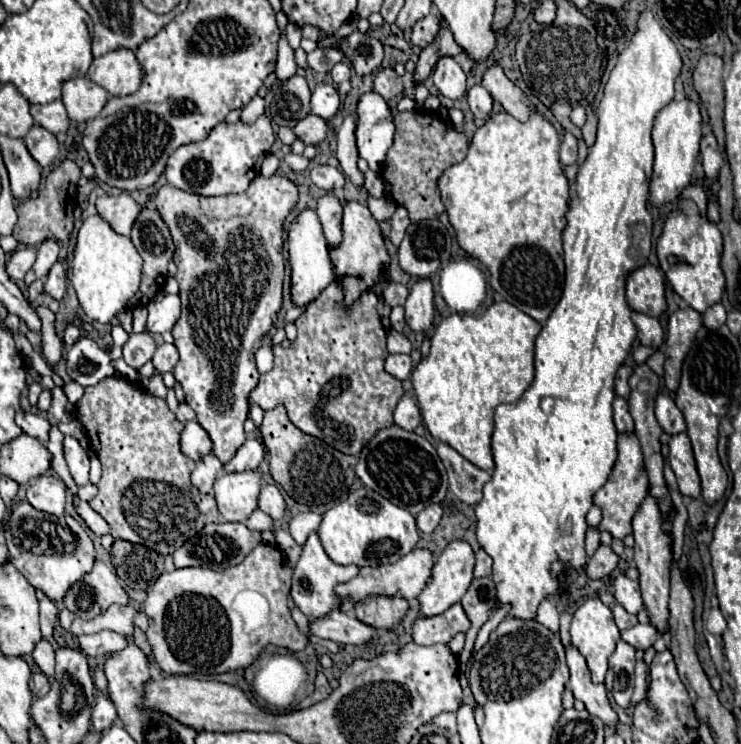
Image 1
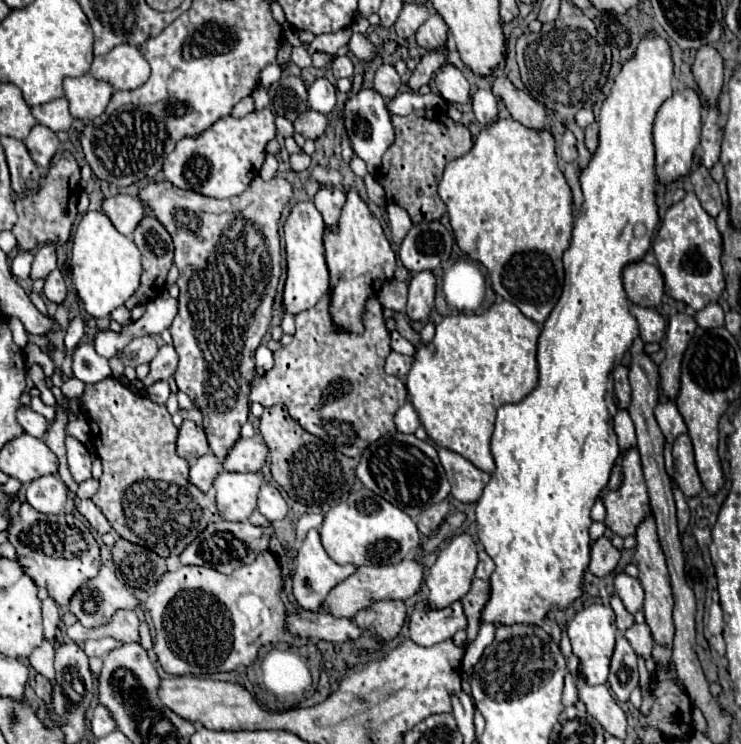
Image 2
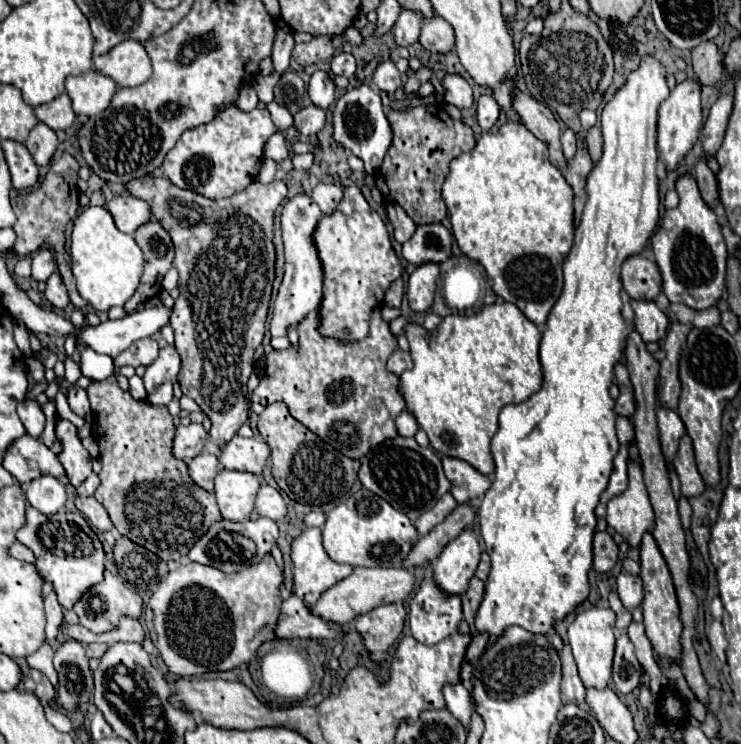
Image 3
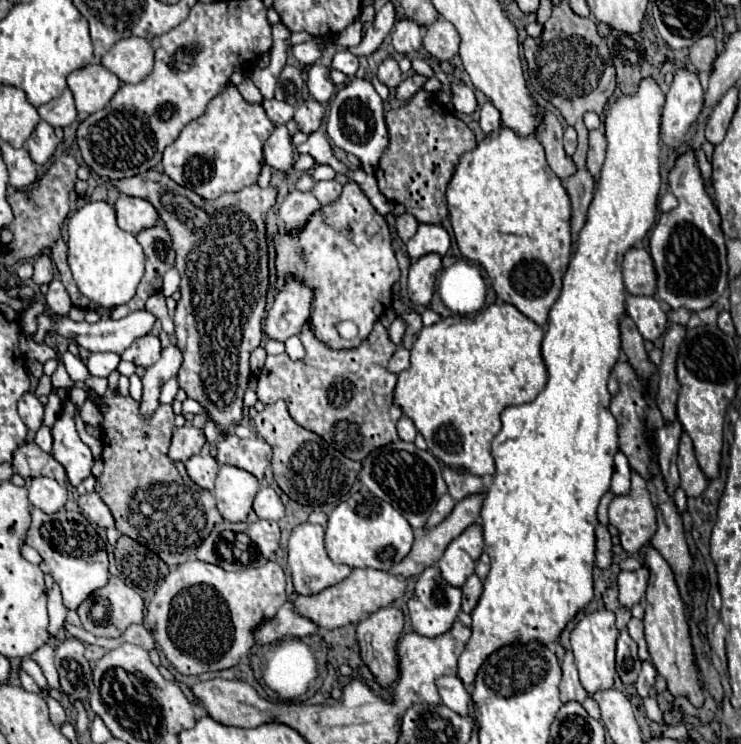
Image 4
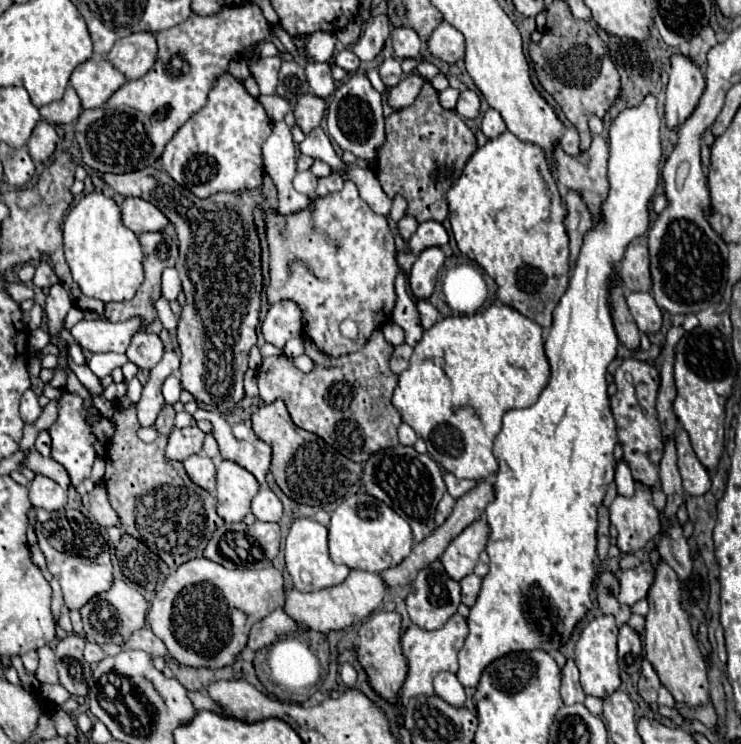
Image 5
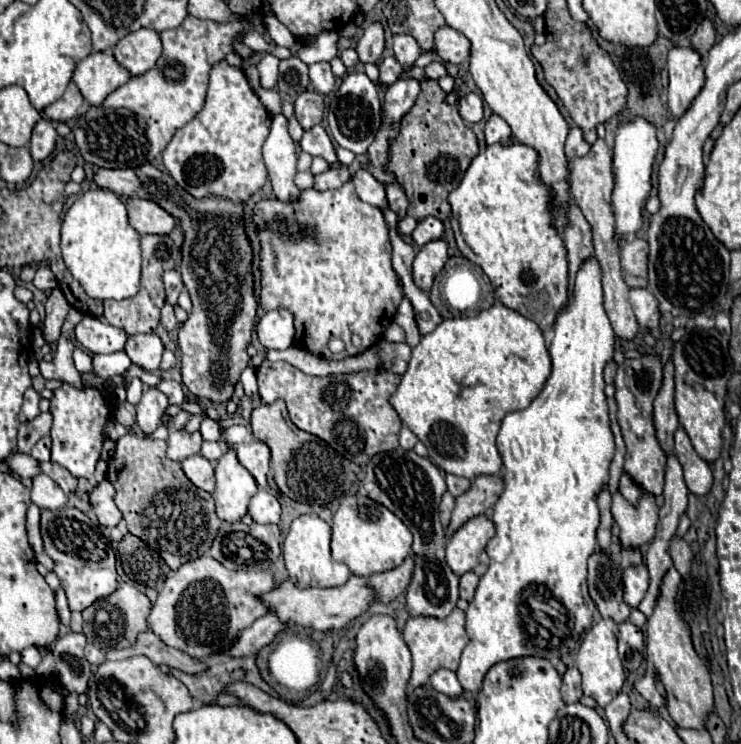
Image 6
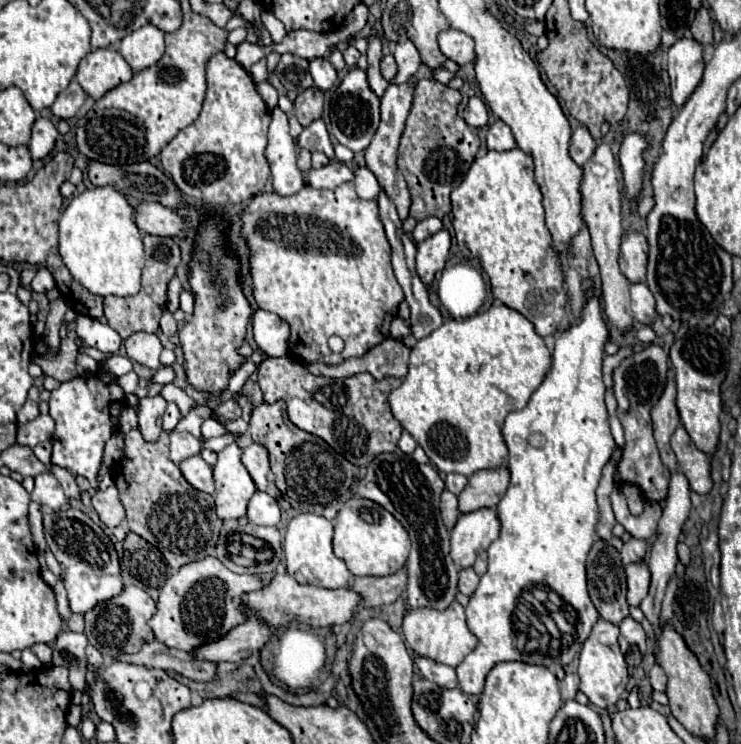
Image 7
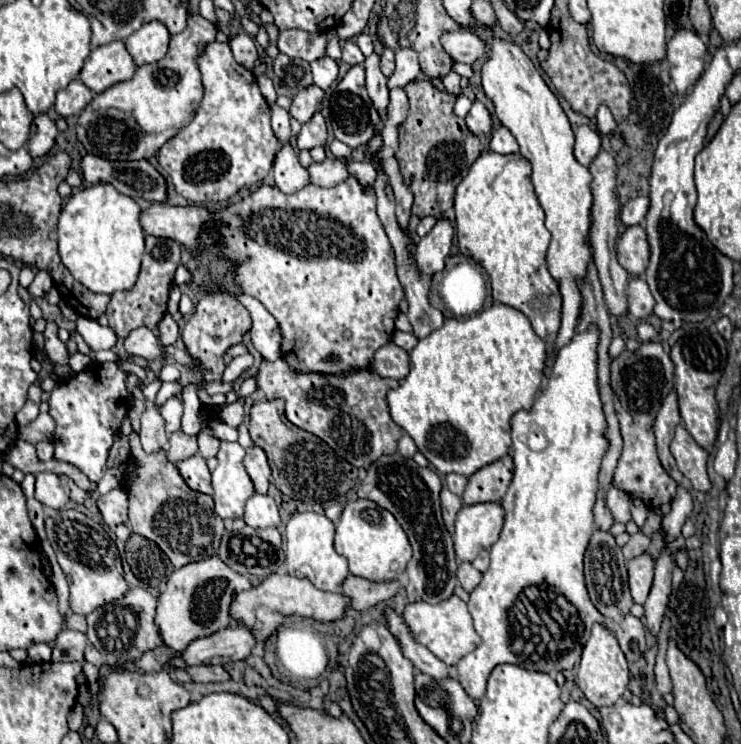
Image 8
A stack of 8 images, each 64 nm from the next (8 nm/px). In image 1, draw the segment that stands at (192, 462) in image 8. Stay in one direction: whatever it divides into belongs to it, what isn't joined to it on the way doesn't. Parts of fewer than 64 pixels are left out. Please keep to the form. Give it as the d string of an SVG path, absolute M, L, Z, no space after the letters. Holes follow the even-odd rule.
M208 454L208 456L204 456L202 460L196 462L196 468L192 472L192 484L200 492L210 494L212 492L212 484L216 480L216 476L220 474L220 470L222 470L220 460L214 454Z

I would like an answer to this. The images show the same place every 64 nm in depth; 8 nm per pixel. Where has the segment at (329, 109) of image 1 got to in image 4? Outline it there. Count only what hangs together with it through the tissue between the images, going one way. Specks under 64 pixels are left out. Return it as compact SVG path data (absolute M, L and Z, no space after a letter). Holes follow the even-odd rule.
M312 64L306 70L308 70L310 96L320 104L328 104L334 96L334 84L330 80L330 68L326 68L322 64Z

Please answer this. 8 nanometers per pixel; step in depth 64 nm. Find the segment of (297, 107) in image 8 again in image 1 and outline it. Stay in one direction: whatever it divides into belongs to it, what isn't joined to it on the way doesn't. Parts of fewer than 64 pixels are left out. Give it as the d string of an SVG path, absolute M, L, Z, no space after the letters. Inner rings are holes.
M308 114L304 120L300 120L294 128L294 134L306 144L306 146L316 146L326 138L328 124L314 114Z

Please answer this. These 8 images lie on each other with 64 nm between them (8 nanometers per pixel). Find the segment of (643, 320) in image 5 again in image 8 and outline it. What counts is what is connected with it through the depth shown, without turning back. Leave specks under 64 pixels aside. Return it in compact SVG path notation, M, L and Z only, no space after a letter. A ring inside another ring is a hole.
M630 278L628 294L630 294L630 314L638 320L646 320L654 310L654 298L650 294L648 284L642 278Z

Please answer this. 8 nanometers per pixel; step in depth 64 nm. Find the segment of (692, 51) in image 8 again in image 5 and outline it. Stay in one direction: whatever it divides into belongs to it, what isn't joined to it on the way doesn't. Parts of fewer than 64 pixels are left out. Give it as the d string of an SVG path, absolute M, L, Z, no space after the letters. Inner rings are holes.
M672 56L670 82L666 90L664 122L670 130L678 130L698 106L698 100L704 92L704 78L700 68L686 56Z

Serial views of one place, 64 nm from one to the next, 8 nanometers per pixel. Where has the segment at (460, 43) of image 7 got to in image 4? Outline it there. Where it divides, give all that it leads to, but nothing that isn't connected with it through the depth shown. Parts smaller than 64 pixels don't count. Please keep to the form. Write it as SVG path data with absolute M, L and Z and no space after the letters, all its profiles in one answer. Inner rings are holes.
M438 18L434 24L426 26L422 46L434 58L452 60L458 54L458 44L460 44L460 36L458 36L456 28L450 22Z

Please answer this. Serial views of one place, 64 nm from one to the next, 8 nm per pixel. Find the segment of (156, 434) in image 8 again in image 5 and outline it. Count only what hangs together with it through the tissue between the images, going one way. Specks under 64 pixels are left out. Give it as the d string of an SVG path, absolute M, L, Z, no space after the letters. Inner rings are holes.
M166 350L162 360L148 372L146 376L146 382L144 382L144 390L142 390L142 398L140 402L136 404L138 408L138 420L142 426L152 426L158 412L162 410L162 406L166 404L164 398L162 398L162 384L164 380L174 372L178 370L180 366L180 354L176 350Z

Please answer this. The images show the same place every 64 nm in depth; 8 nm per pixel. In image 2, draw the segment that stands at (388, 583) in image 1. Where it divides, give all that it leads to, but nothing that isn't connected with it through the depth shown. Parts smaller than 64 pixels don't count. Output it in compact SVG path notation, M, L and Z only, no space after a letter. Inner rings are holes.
M402 560L392 566L360 566L356 574L340 582L332 588L324 602L324 610L332 612L334 616L346 616L354 618L354 614L362 608L366 608L374 600L408 600L412 598L424 580L424 566L418 560Z

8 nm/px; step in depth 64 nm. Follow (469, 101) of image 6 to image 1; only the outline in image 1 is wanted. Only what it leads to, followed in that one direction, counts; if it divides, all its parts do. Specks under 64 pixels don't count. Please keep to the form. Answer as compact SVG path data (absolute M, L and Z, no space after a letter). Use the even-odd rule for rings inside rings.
M452 56L438 58L434 72L432 72L434 84L446 98L458 100L466 94L466 74L458 66L458 62Z

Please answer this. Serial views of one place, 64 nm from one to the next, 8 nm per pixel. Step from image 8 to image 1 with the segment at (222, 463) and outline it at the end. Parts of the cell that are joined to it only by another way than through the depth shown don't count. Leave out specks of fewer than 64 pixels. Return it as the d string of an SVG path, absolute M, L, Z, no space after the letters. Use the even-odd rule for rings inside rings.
M226 472L214 482L216 502L226 522L246 522L258 508L258 494L262 486L260 472Z

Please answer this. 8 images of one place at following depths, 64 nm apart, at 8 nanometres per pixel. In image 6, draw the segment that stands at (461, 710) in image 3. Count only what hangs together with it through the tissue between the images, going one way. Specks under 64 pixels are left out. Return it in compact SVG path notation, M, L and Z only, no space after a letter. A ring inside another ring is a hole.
M446 668L436 670L436 672L432 674L432 678L430 678L430 686L432 686L434 690L438 690L438 692L450 696L450 698L454 698L454 696L462 696L462 694L464 694L464 690L462 690L462 686L460 686L456 674L454 674L452 670L446 670Z

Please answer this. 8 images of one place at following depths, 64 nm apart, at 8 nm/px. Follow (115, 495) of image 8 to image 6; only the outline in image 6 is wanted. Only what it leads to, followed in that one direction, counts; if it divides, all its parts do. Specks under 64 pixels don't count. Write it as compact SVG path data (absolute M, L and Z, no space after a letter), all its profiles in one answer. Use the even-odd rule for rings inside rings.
M98 484L92 488L92 492L88 492L88 498L102 526L114 528L122 520L122 512L114 504L114 488L110 484Z

